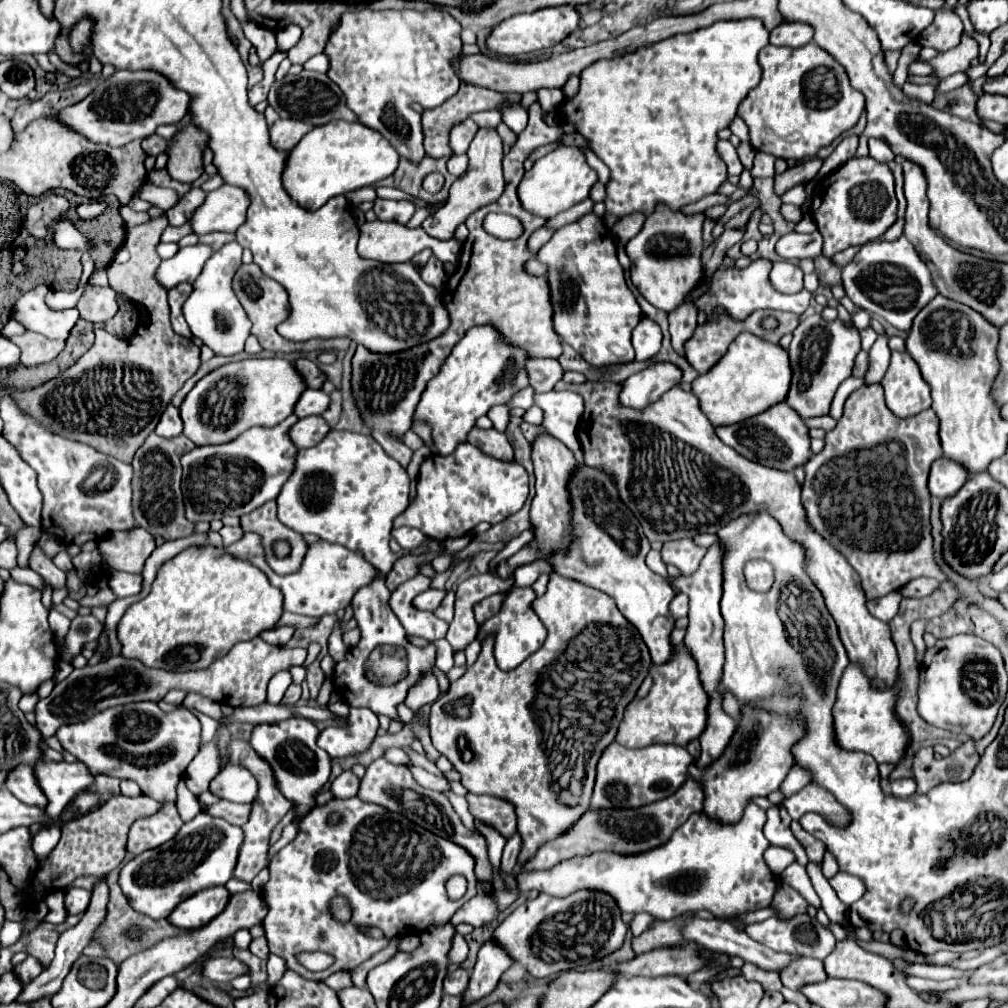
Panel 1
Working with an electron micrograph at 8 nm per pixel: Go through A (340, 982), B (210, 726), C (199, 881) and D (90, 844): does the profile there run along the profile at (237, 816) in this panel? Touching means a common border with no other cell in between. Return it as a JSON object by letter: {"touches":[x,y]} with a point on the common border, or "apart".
{"A":"apart","B":"apart","C":{"touches":[221,818]},"D":"apart"}

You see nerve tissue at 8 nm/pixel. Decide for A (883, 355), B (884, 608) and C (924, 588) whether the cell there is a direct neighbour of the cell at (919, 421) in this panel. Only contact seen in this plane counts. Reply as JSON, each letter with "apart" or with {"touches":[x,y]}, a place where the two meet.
{"A":{"touches":[872,383]},"B":{"touches":[881,595]},"C":{"touches":[919,577]}}

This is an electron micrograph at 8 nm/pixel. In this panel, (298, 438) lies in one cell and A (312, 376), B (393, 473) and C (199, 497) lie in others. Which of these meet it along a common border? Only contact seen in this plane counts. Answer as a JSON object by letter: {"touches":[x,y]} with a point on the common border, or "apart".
{"A":"apart","B":{"touches":[317,443]},"C":{"touches":[290,438]}}

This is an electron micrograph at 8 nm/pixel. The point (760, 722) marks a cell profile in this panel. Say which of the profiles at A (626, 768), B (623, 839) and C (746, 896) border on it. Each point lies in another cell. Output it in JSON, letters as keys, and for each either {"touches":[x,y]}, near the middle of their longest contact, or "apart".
{"A":{"touches":[687,769]},"B":{"touches":[701,788]},"C":{"touches":[722,822]}}

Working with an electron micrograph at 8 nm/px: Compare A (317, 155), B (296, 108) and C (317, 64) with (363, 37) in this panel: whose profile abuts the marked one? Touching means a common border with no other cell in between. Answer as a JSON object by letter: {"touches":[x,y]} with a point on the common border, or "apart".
{"A":{"touches":[380,135]},"B":{"touches":[343,96]},"C":{"touches":[329,62]}}

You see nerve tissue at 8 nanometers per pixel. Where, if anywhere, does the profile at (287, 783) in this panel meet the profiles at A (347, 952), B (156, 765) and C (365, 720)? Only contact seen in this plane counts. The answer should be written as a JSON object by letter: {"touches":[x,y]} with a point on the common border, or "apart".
{"A":{"touches":[306,814]},"B":"apart","C":{"touches":[321,747]}}

